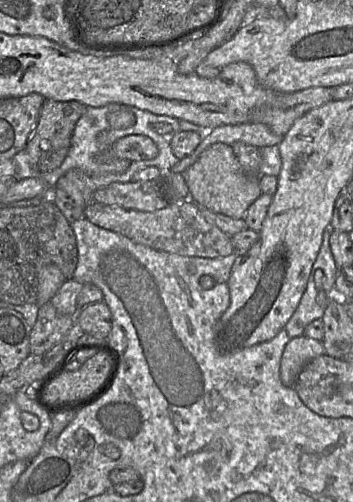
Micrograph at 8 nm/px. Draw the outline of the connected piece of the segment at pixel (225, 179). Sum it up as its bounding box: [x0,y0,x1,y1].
[183,143,262,218]

